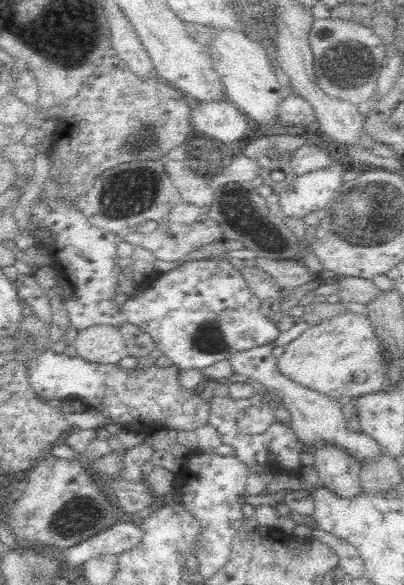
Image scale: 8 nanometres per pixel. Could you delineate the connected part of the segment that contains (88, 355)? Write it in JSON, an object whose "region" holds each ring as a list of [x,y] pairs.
{"region":[[[91,326],[83,332],[72,333],[77,337],[73,342],[73,348],[77,356],[89,364],[119,364],[127,356],[127,345],[121,336],[119,329],[109,328],[108,326]]]}

